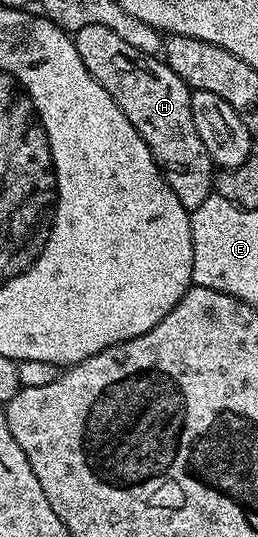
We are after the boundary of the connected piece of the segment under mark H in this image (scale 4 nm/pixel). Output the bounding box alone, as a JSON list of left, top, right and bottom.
[74,25,214,212]

